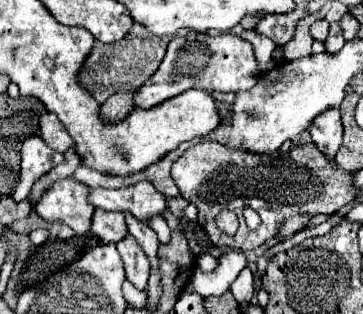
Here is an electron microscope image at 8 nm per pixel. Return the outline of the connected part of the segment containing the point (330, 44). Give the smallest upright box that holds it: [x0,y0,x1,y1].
[325,23,345,53]

